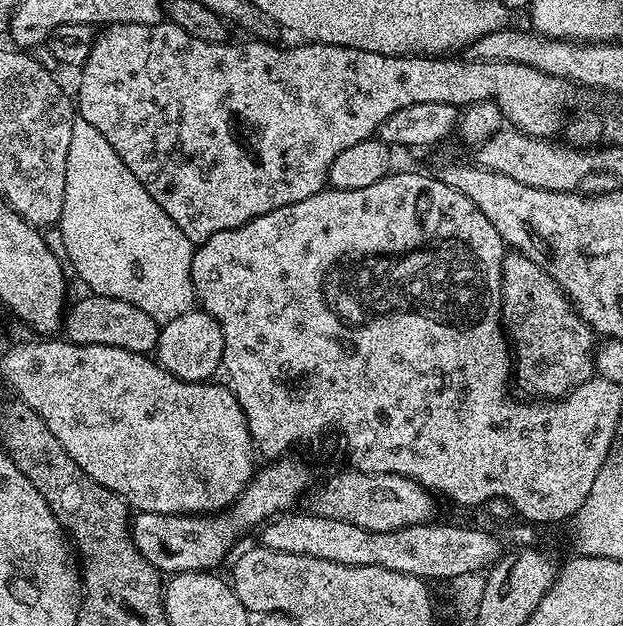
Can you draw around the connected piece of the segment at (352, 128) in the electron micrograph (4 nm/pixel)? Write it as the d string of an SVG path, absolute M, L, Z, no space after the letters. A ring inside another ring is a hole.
M169 20L157 23L156 26L145 24L107 24L95 35L95 43L89 52L89 60L81 67L83 83L77 94L78 117L89 120L109 144L113 144L113 152L125 160L125 168L141 180L145 192L161 204L165 216L185 232L185 236L193 244L203 242L222 230L232 230L243 226L257 216L265 216L277 208L285 208L289 204L297 204L297 200L305 200L318 194L328 185L328 174L333 160L350 148L353 144L361 144L361 140L374 138L378 135L379 126L393 116L393 112L401 112L401 108L409 108L409 104L441 104L448 102L456 108L466 108L475 102L496 102L501 108L504 119L514 129L532 134L534 138L554 139L567 126L567 113L575 102L576 87L563 78L551 76L537 68L529 68L525 64L512 62L477 62L466 56L400 56L398 54L378 54L365 52L357 48L334 46L324 42L307 42L303 46L291 46L286 50L283 44L272 44L262 40L243 40L240 46L231 46L221 42L197 40L185 32L185 28L177 28Z

